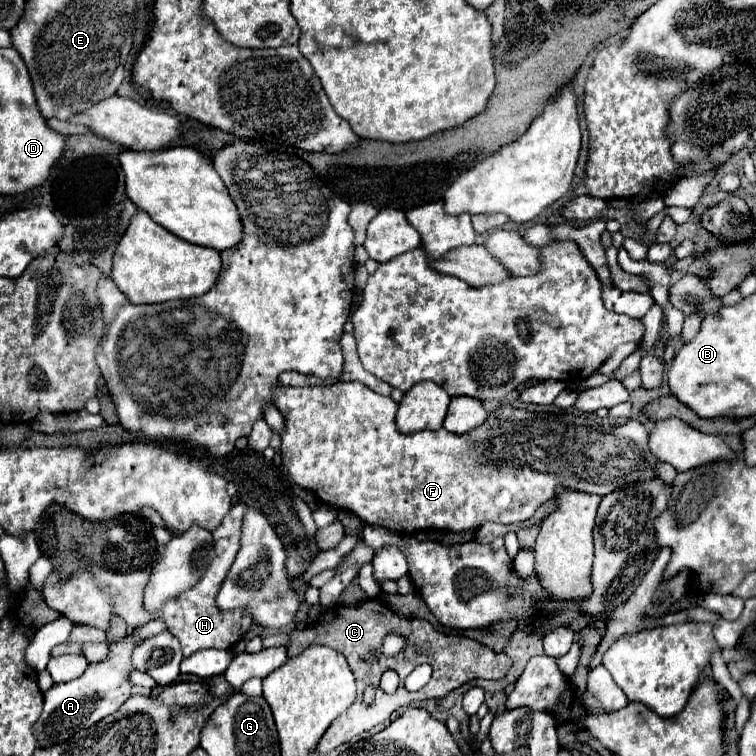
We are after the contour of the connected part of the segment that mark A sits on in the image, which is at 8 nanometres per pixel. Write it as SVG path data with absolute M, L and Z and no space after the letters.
M132 636L110 644L110 658L106 662L88 664L86 672L80 678L66 684L54 684L44 694L44 710L32 726L38 748L48 748L52 744L62 744L70 740L74 734L88 730L106 716L114 714L128 700L132 684L126 680L126 674L132 672L130 654L136 644L138 642Z

